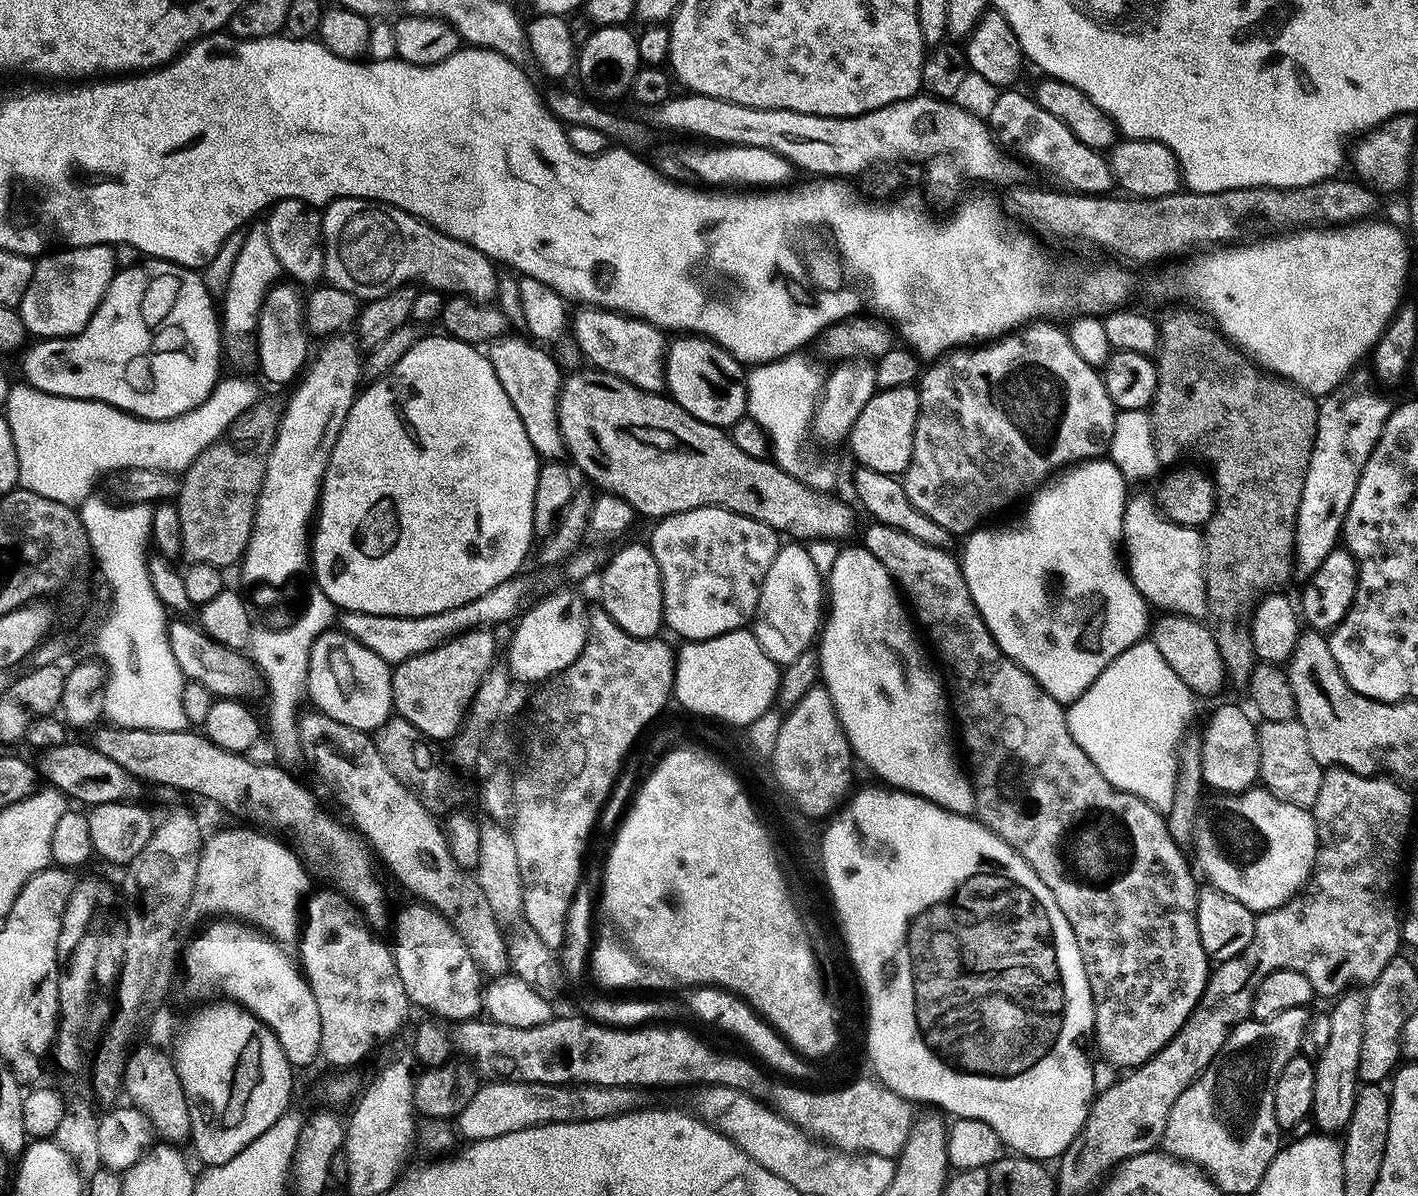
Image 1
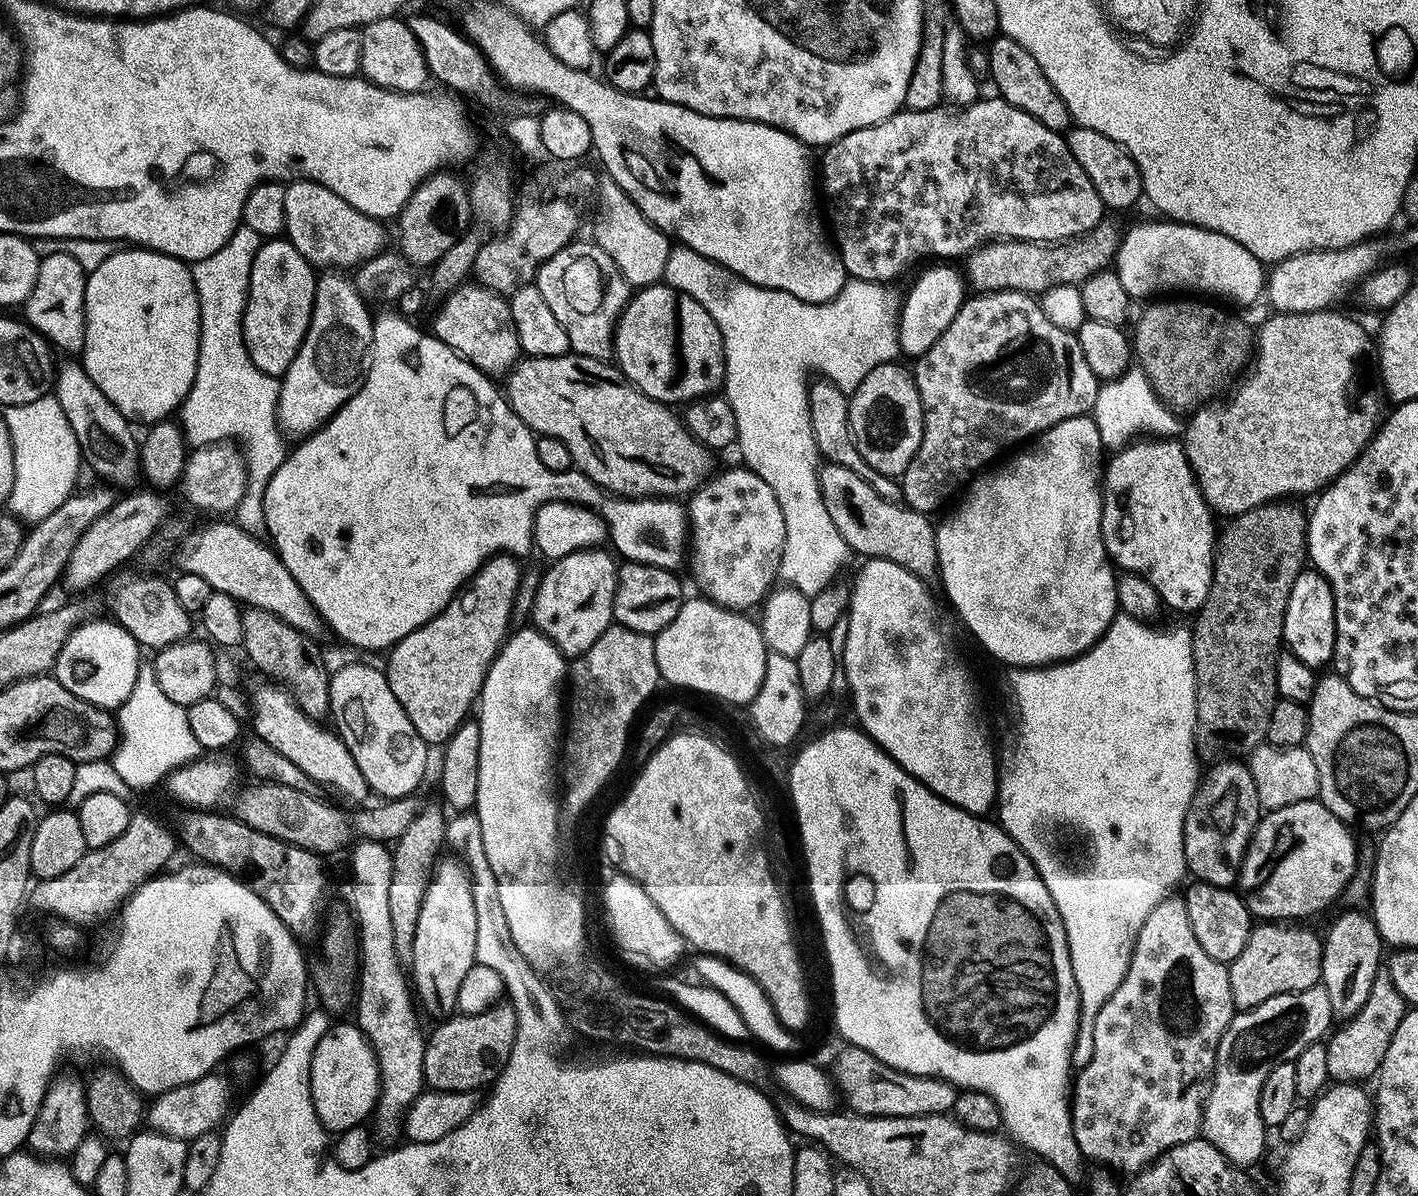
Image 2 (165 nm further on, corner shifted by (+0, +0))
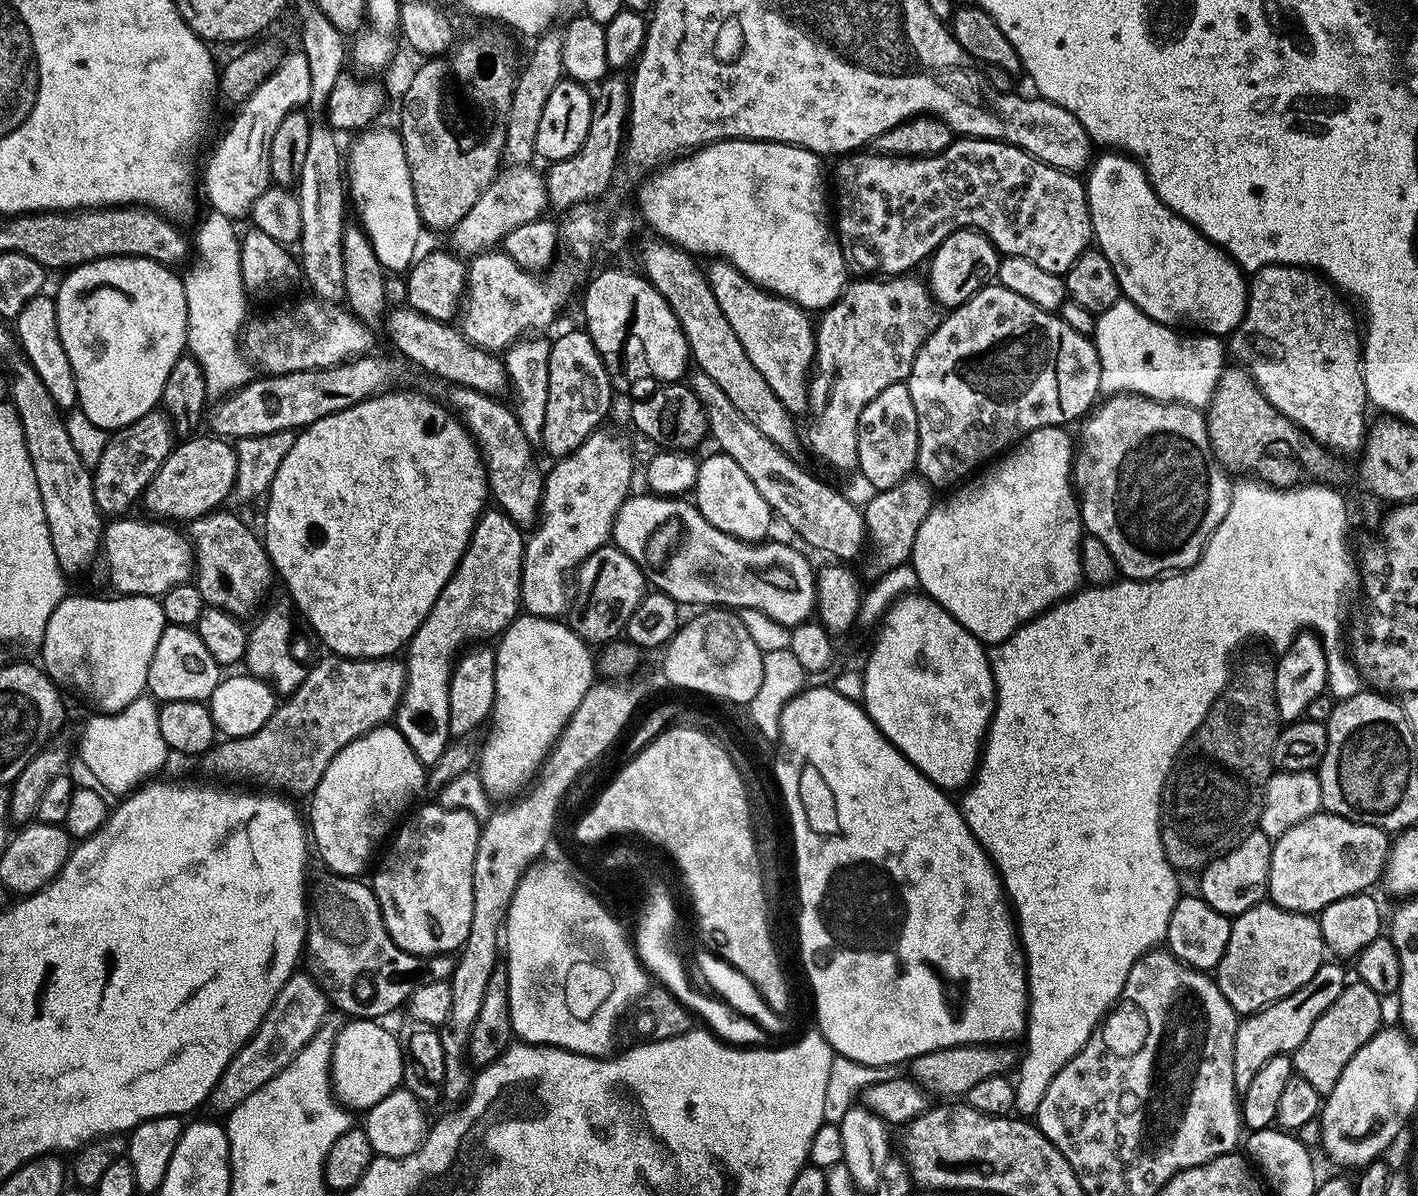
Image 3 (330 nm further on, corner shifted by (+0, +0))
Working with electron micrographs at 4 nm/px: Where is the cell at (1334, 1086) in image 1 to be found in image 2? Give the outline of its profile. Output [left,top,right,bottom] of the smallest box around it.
[1320,910,1382,1021]

